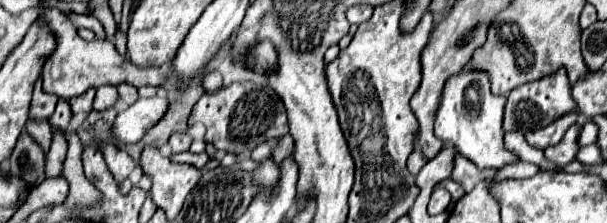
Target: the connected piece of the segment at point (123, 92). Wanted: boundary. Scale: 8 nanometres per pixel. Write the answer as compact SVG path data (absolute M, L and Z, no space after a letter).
M122 83L122 85L119 85L116 88L120 95L120 101L118 102L118 105L116 105L115 107L117 111L127 109L138 99L138 90L132 85Z

